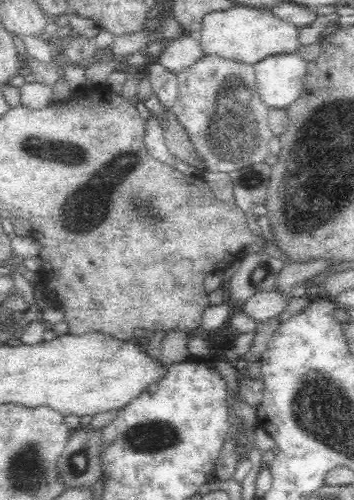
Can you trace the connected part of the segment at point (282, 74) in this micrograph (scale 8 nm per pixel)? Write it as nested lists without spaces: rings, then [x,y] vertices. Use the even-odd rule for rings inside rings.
[[[298,54],[268,56],[255,63],[258,96],[272,109],[287,109],[304,88],[307,62]]]

